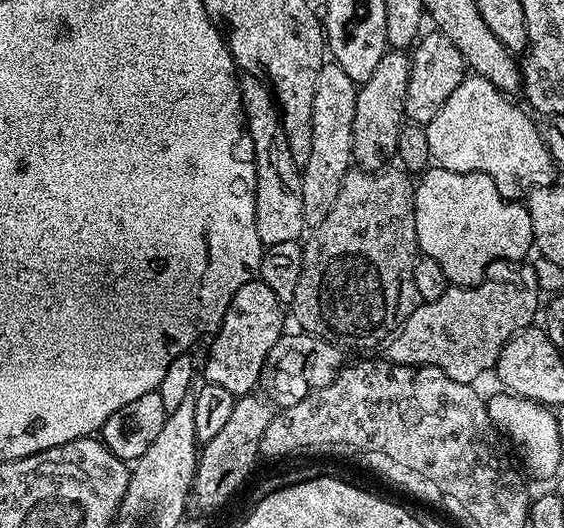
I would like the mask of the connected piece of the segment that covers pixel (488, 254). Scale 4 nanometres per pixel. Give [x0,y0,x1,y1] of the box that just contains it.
[413,166,534,287]

